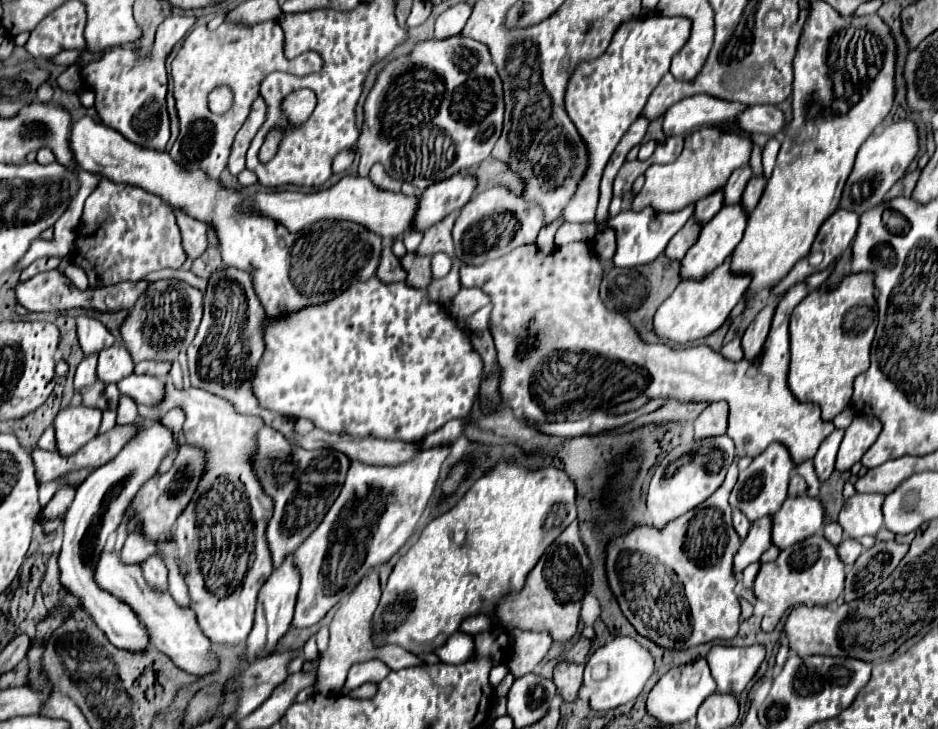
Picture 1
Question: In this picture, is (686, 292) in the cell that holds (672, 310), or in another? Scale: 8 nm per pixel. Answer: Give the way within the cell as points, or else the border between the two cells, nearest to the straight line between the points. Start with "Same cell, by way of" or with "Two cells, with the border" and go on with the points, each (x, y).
Same cell, by way of (684, 307)

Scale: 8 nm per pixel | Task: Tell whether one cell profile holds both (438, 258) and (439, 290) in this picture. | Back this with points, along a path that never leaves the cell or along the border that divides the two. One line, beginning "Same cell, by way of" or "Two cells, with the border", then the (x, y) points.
Two cells, with the border (434, 278), (436, 280), (439, 280), (448, 275), (451, 269), (456, 265), (456, 261)

